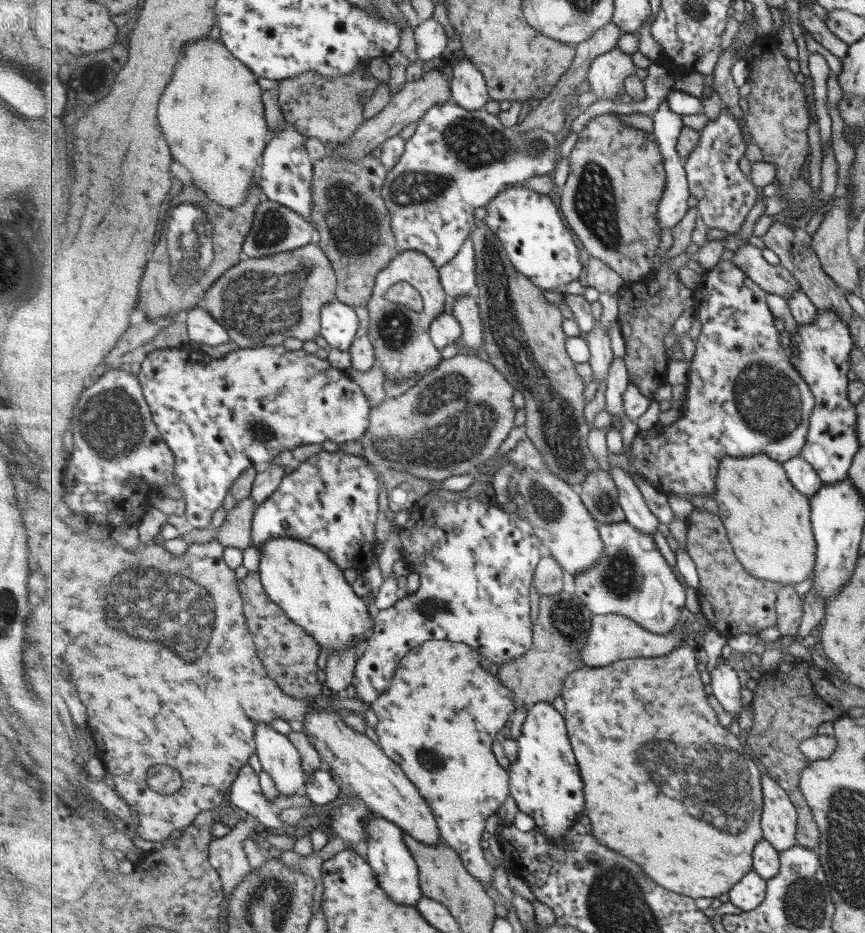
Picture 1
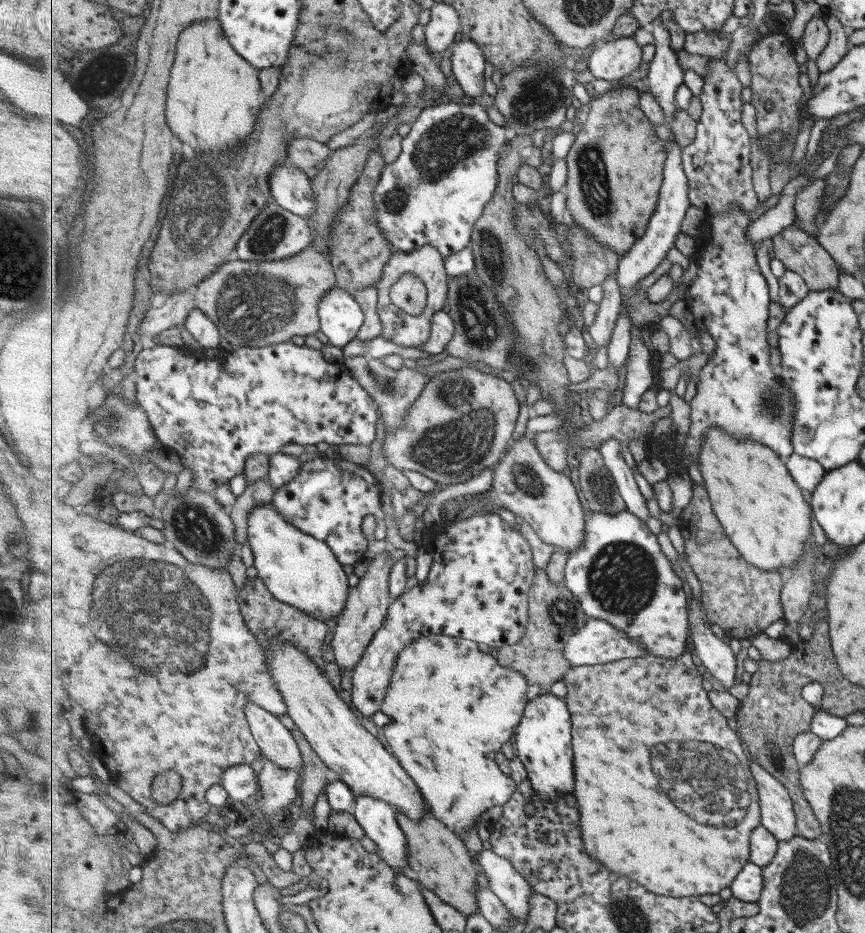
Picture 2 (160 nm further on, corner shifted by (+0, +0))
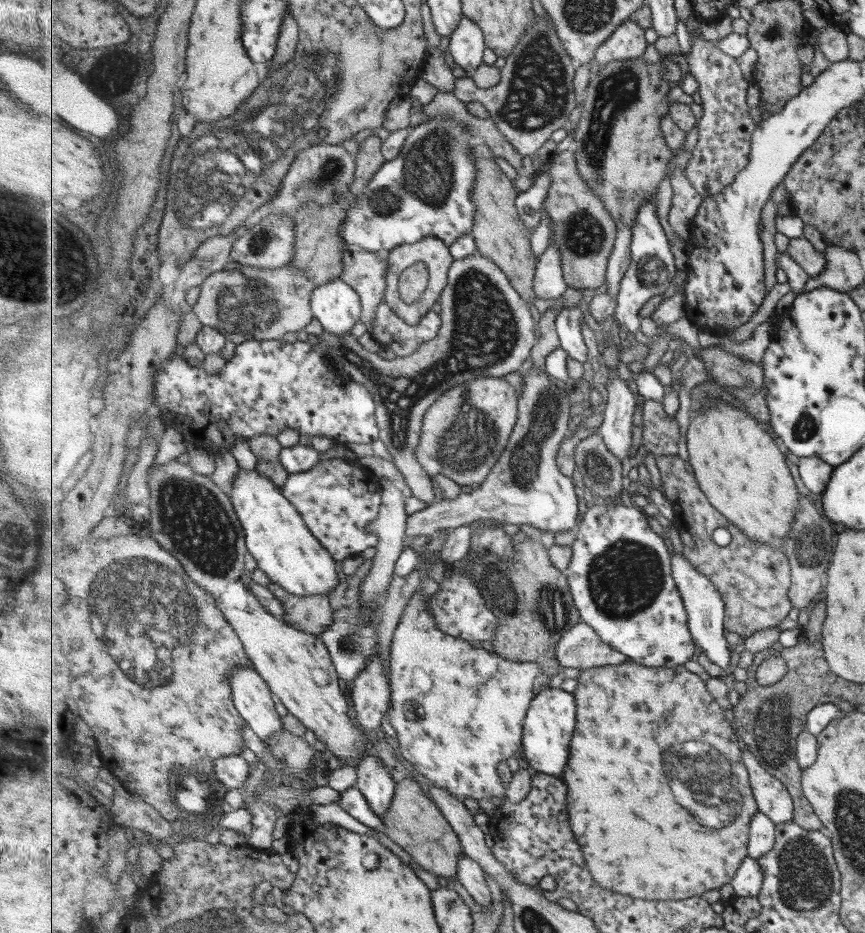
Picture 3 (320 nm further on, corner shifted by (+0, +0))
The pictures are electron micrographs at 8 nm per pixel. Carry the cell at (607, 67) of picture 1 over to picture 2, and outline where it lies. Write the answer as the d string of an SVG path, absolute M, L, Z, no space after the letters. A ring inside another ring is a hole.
M633 37L604 42L589 56L588 71L597 79L618 80L637 75L643 62L643 46Z

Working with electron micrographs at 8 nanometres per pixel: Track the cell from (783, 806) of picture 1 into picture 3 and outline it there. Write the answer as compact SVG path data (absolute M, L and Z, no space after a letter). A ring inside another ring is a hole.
M745 749L742 758L750 772L758 810L764 812L777 825L793 821L795 806L788 787L763 765L753 751Z

